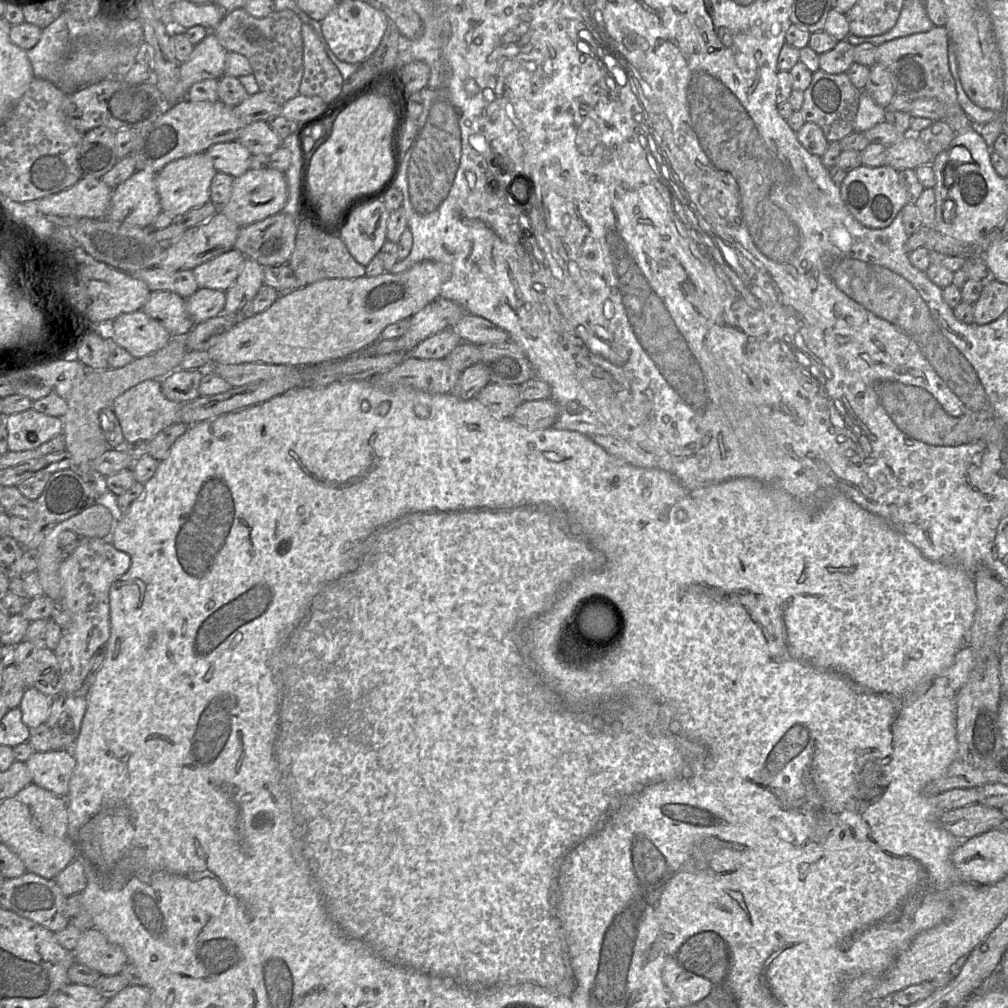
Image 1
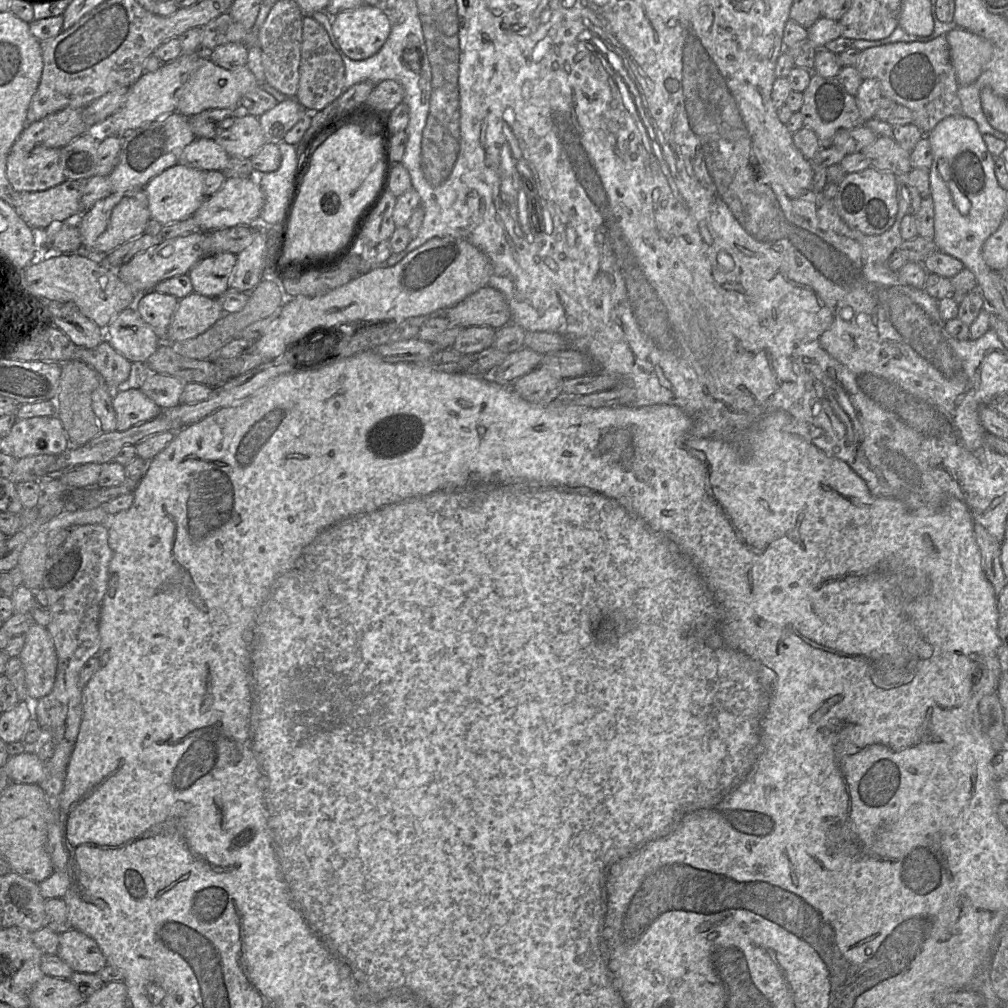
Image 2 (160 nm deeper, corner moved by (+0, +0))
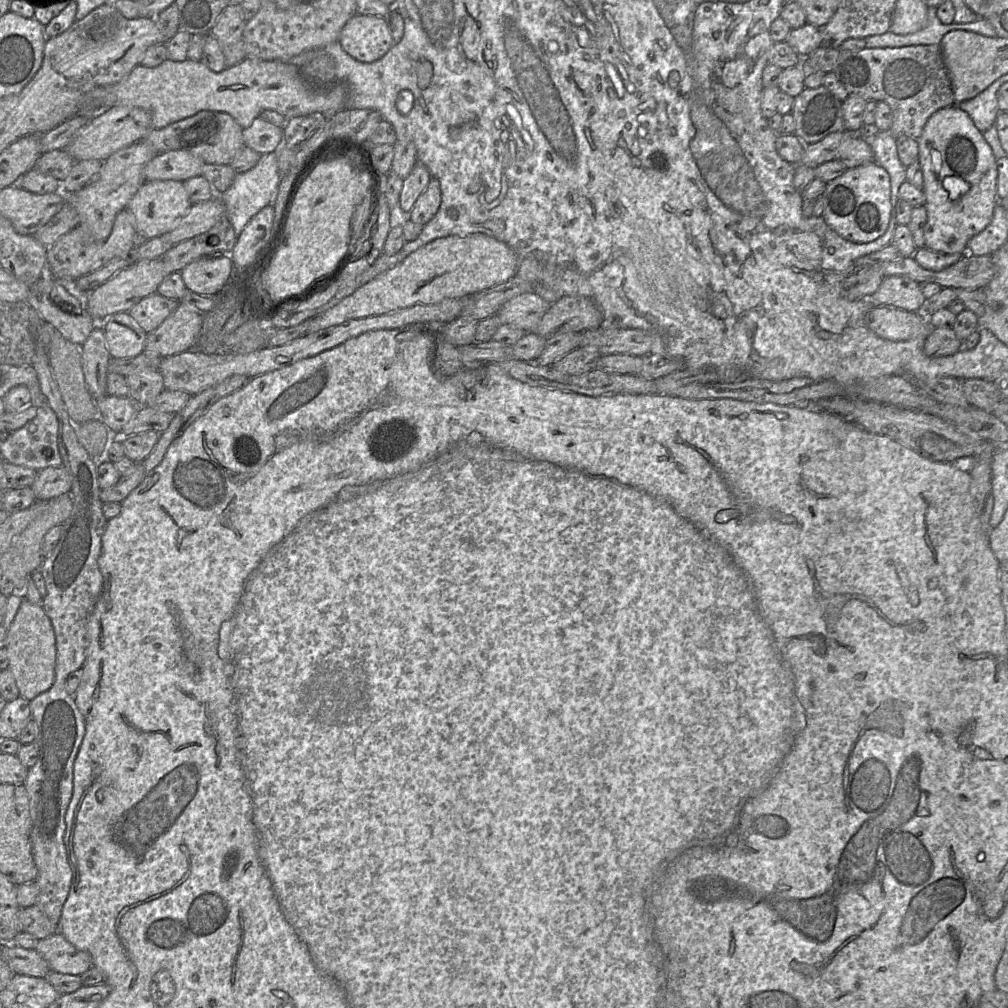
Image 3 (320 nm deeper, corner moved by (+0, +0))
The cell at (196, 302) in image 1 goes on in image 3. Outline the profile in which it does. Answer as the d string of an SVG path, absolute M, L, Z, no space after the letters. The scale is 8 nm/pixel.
M179 302L178 307L155 330L147 334L145 350L148 356L172 356L196 348L203 323L203 314L185 303Z

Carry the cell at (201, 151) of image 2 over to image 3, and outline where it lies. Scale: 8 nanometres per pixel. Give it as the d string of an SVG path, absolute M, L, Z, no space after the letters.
M172 150L158 153L144 167L145 181L186 181L200 176L204 162L189 150Z

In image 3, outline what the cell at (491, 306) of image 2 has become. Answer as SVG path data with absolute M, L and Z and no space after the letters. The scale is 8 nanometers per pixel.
M524 293L506 302L496 313L501 324L533 332L552 304L535 293Z

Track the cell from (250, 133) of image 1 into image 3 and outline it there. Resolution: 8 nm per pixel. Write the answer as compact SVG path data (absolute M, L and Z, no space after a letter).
M217 112L215 117L218 122L216 134L188 150L204 164L230 165L239 149L245 146L244 129L228 113Z

